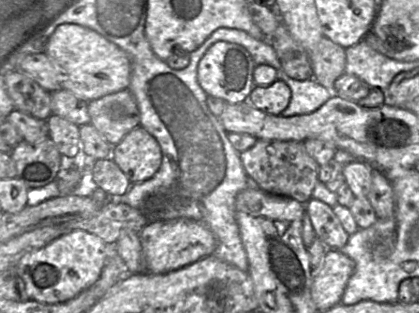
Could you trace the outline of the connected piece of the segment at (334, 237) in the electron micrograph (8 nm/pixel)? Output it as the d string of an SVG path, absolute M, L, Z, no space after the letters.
M311 198L305 204L305 211L310 218L316 237L328 249L339 250L347 244L350 235L344 230L333 208Z

